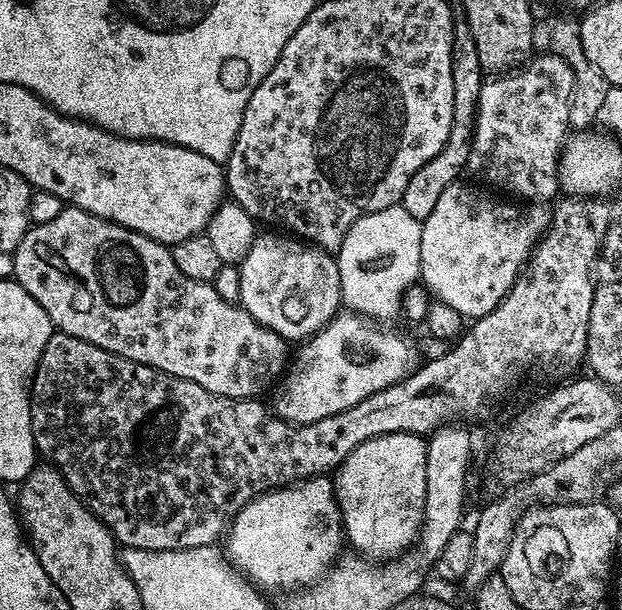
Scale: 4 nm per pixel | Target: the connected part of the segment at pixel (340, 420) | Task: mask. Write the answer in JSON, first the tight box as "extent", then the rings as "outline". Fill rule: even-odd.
{"extent":[31,330,441,552],"outline":[[[58,330],[52,331],[49,342],[45,342],[45,350],[39,359],[35,371],[35,379],[31,382],[31,429],[35,435],[35,447],[40,453],[48,456],[50,463],[56,469],[65,473],[65,479],[75,494],[81,493],[83,484],[87,487],[85,503],[100,521],[115,537],[124,549],[140,548],[164,552],[178,548],[193,548],[203,545],[214,545],[224,535],[229,521],[242,510],[260,492],[268,491],[275,485],[299,482],[314,474],[327,472],[331,466],[338,467],[351,452],[361,444],[374,441],[376,438],[386,437],[388,434],[430,434],[440,427],[441,420],[431,413],[431,388],[427,382],[420,382],[414,386],[406,384],[393,385],[389,389],[373,393],[365,398],[355,408],[327,417],[323,421],[294,426],[276,415],[267,417],[269,408],[262,404],[262,399],[248,398],[234,400],[228,396],[214,396],[209,390],[197,386],[197,382],[189,382],[185,378],[177,378],[165,374],[156,368],[145,366],[141,362],[133,362],[124,356],[113,354],[109,350],[101,350],[101,346],[93,346],[93,342],[85,342],[81,338],[73,338],[69,334]]]}

